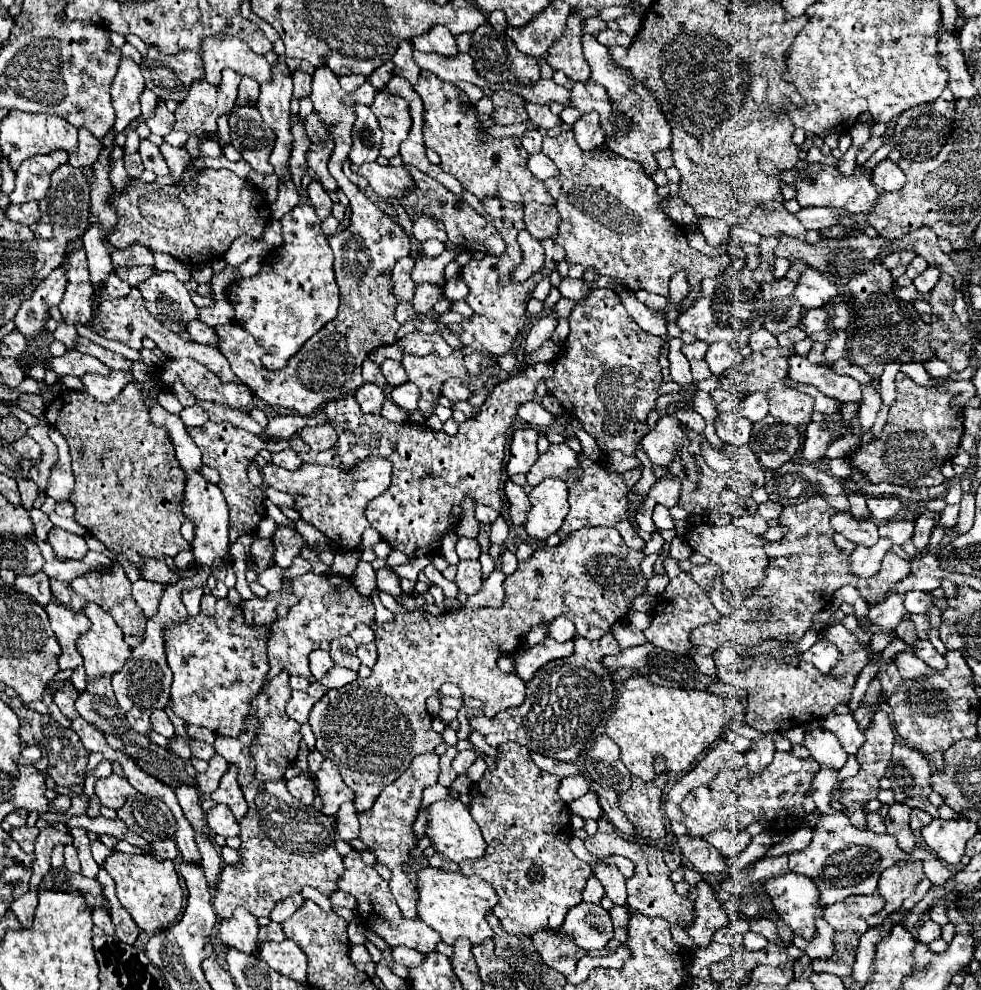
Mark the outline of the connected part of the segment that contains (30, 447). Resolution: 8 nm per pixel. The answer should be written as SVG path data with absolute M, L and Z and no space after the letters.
M24 435L24 437L20 437L18 441L14 441L12 443L12 447L20 453L20 455L24 455L24 457L40 457L40 445L32 439L32 437L28 437L28 435Z

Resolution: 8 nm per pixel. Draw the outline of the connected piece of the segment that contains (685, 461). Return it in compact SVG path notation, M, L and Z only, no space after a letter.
M686 429L690 443L682 447L674 461L670 463L668 471L672 477L682 481L682 495L680 495L680 507L686 509L690 515L710 515L710 513L730 513L734 517L756 513L758 503L750 497L750 493L764 485L764 469L758 461L758 457L752 453L752 449L746 447L732 447L726 445L722 451L732 459L732 467L726 473L716 473L710 469L700 453L700 445L708 443L704 437L700 437L696 431Z

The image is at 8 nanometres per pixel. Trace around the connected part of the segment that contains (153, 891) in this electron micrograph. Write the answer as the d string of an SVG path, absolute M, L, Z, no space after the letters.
M114 851L106 857L102 867L110 873L116 883L116 895L120 905L132 915L136 925L146 933L158 933L176 923L182 911L182 887L172 861L156 861L150 855L124 855Z

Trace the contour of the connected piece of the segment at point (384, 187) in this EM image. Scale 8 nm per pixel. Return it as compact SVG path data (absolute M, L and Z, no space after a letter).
M376 161L374 163L364 163L364 165L352 165L352 171L366 177L370 187L391 203L397 214L397 222L407 234L412 234L412 221L405 210L400 206L399 201L414 187L414 181L410 173L400 165L400 167L382 167Z

